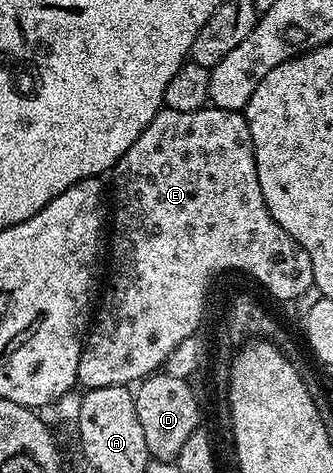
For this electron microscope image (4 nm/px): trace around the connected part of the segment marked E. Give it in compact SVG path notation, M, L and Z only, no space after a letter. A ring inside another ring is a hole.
M206 106L199 110L184 112L183 110L171 110L162 107L160 112L151 118L147 130L139 134L139 138L119 158L119 162L111 169L113 176L113 188L111 184L111 268L113 273L108 273L107 287L103 292L103 299L95 312L95 319L91 324L91 331L84 337L81 357L79 358L79 370L77 371L77 384L82 389L102 388L103 386L136 385L147 376L154 375L158 370L164 369L165 359L171 355L185 338L198 335L201 319L205 316L205 307L209 304L209 291L213 288L217 276L224 272L246 272L254 276L271 295L277 300L300 301L301 295L308 288L314 287L313 267L308 258L299 257L299 249L293 239L271 218L271 214L265 205L263 190L259 190L259 174L255 166L255 154L251 142L251 130L249 123L245 121L241 112L232 112L222 108Z

